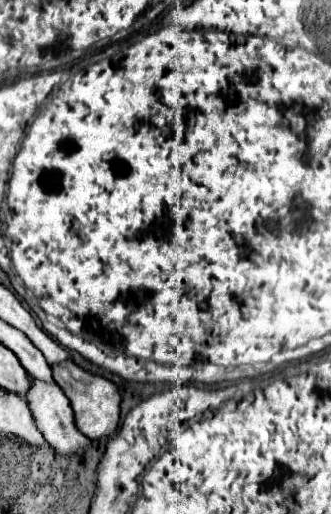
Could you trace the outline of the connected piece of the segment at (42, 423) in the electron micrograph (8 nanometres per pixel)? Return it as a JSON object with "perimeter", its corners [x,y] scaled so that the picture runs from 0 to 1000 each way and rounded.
{"perimeter":[[[97,737],[97,753],[91,753],[85,768],[79,768],[79,780],[85,780],[85,792],[91,792],[97,807],[103,807],[103,815],[109,815],[115,835],[133,842],[145,862],[181,885],[230,889],[230,885],[248,885],[278,866],[278,858],[266,850],[254,850],[254,842],[242,842],[242,835],[230,831],[230,815],[218,807],[218,792],[205,784],[205,772],[193,768],[193,761],[175,749]]]}

